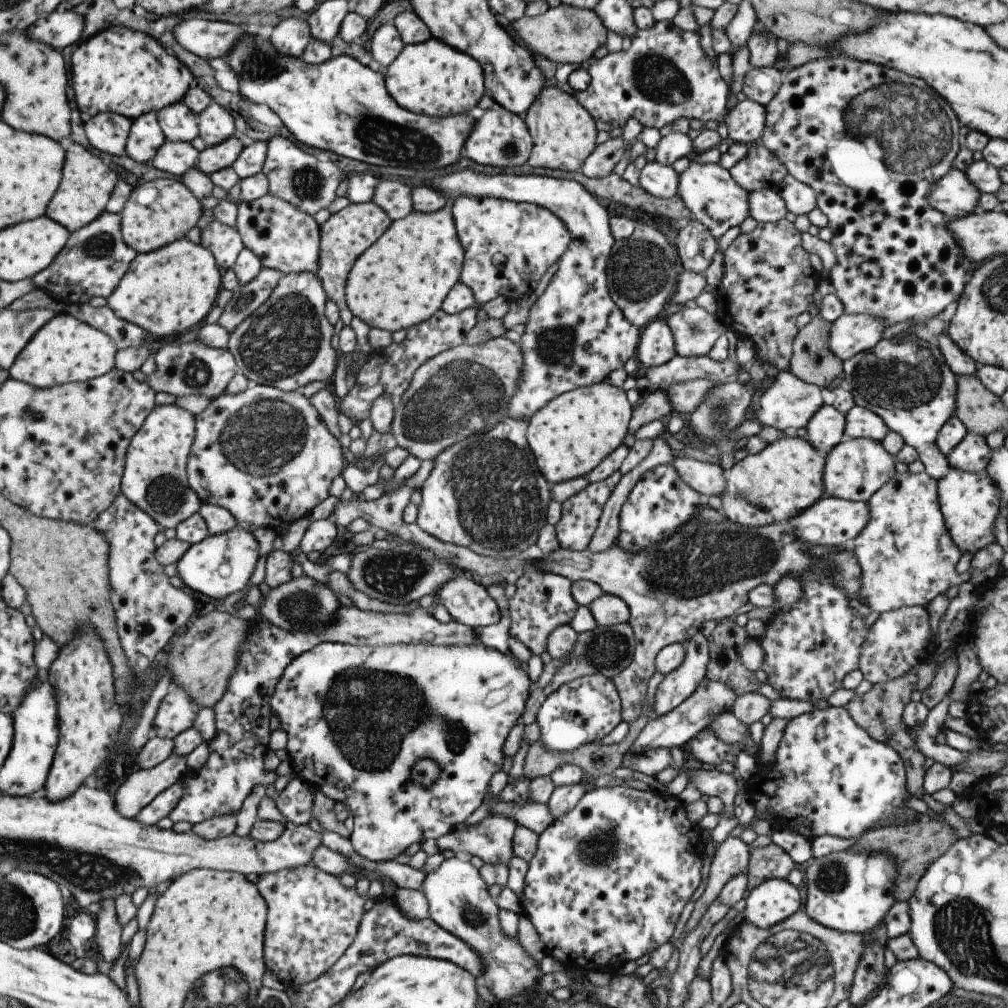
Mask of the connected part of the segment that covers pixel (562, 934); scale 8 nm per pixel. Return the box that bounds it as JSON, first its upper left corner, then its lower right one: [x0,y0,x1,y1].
[519,785,704,975]

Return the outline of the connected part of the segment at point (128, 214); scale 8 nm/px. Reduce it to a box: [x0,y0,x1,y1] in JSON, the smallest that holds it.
[119,178,203,253]

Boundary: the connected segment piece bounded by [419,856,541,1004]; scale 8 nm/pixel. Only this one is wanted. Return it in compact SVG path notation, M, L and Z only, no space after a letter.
M454 857L443 861L435 872L425 875L420 888L428 902L428 917L449 934L455 935L461 942L465 943L477 953L482 964L481 978L484 985L494 998L502 1002L517 1002L518 998L528 993L534 993L538 980L541 976L538 964L523 950L523 947L513 937L503 934L498 919L500 908L497 907L495 900L488 893L488 884L483 879L471 863L463 862Z

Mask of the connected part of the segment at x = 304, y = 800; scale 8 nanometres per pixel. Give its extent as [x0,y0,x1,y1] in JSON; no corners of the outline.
[274,775,311,825]

